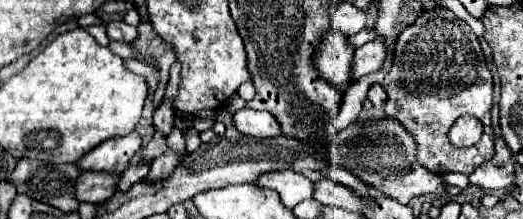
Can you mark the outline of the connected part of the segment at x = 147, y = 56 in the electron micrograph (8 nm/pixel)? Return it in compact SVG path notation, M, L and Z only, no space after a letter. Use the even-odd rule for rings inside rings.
M141 22L137 26L137 32L139 32L139 36L131 44L131 48L139 54L137 58L141 62L147 62L147 64L155 66L157 72L159 72L159 84L157 84L153 99L153 105L157 107L161 103L161 98L163 98L165 88L167 88L167 82L169 82L169 68L175 62L175 52L167 42L163 42L153 32L153 26L149 22Z

